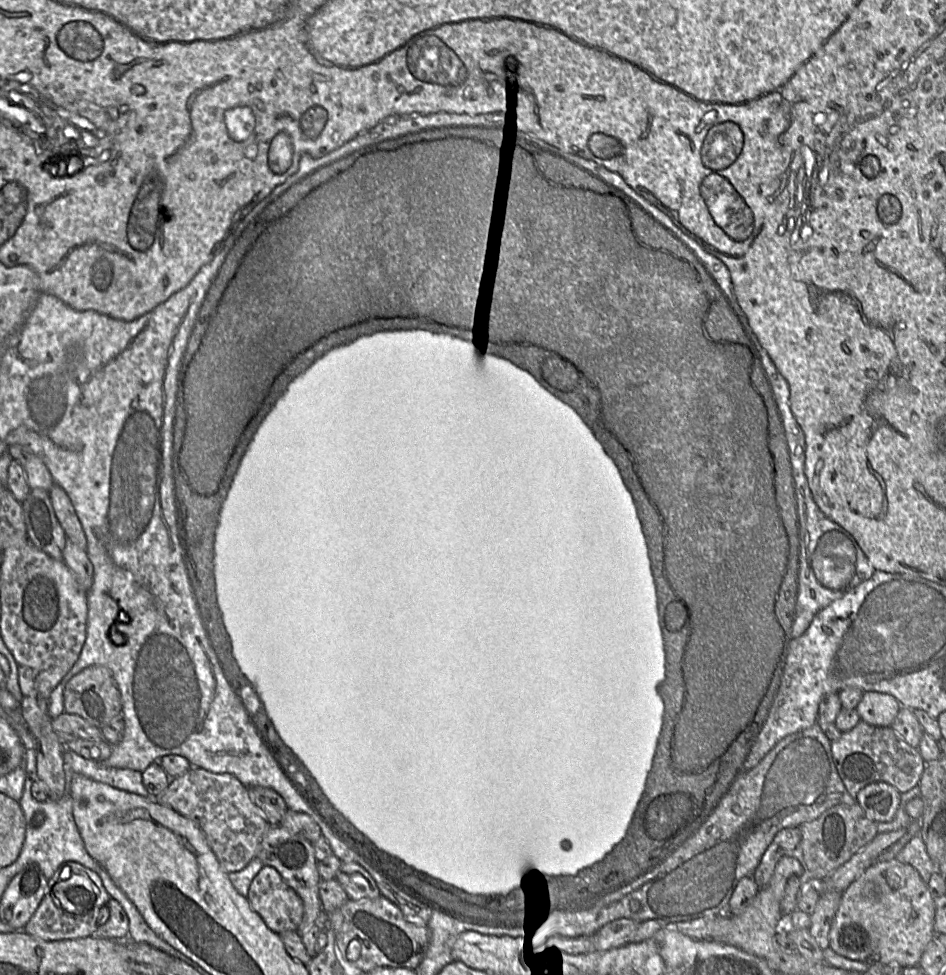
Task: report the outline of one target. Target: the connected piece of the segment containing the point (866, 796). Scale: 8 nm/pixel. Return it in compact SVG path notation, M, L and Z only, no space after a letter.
M873 782L858 792L856 802L870 820L889 822L900 807L901 793L886 782Z

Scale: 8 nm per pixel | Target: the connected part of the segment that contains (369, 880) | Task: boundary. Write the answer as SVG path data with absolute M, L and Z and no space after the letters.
M341 861L335 880L339 882L351 900L359 901L381 896L373 877L355 863Z

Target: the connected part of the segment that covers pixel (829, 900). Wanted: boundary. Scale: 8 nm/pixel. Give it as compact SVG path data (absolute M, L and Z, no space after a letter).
M840 892L820 894L816 908L810 916L811 926L809 931L823 951L829 946L829 932L841 897L842 893Z

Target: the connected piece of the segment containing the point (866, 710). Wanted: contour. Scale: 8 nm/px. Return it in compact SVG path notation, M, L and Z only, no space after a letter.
M876 691L863 692L856 710L860 719L870 725L891 727L901 704L890 694Z

